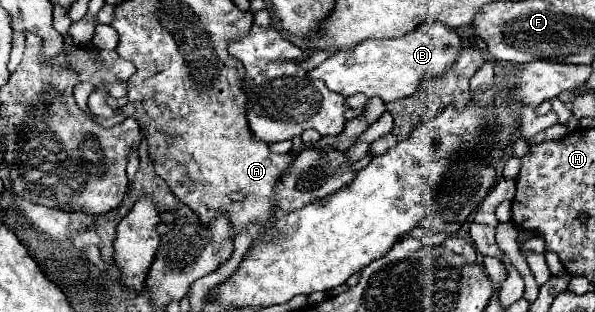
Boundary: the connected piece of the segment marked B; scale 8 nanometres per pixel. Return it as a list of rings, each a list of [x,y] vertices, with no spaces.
[[[428,24],[402,38],[362,40],[352,48],[352,52],[342,50],[332,54],[328,60],[310,70],[308,76],[322,80],[328,90],[346,98],[362,92],[368,98],[380,96],[384,102],[394,102],[412,96],[420,88],[424,76],[442,76],[442,72],[454,64],[458,52],[462,50],[460,44],[460,36],[452,28],[444,24]]]

